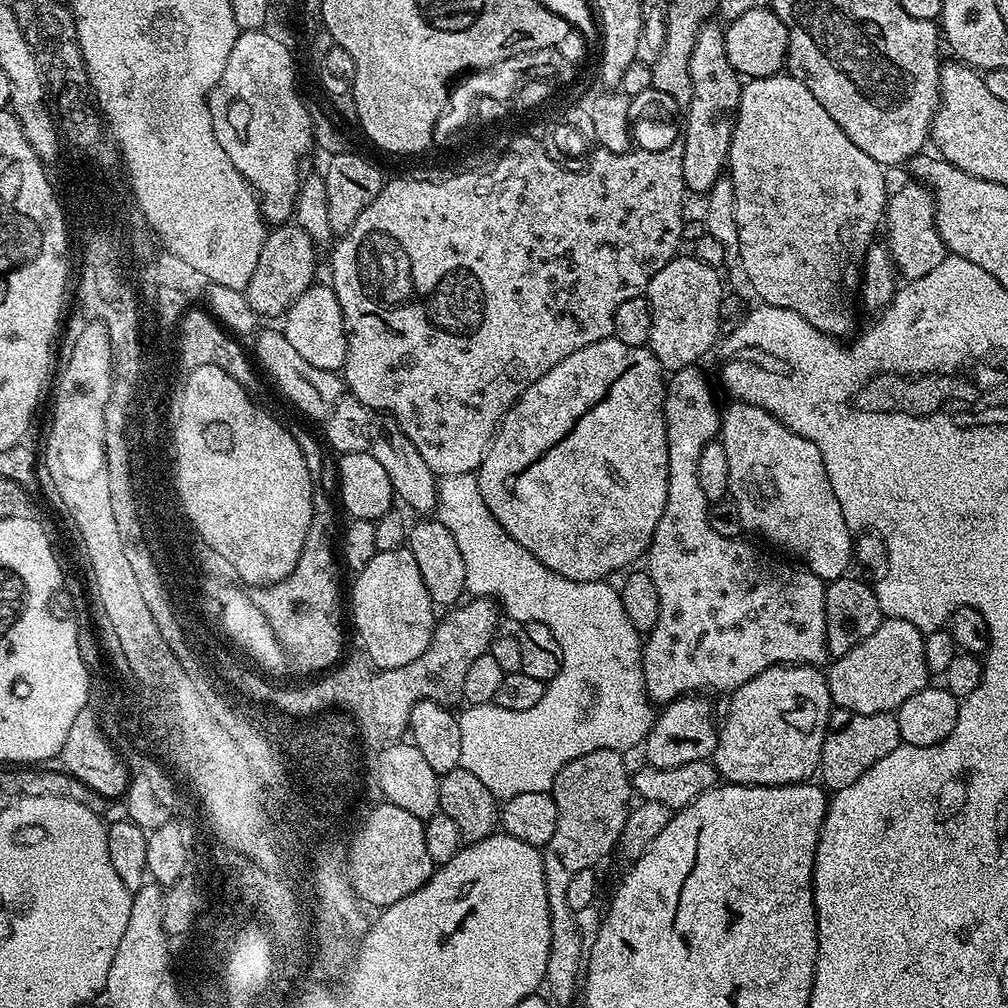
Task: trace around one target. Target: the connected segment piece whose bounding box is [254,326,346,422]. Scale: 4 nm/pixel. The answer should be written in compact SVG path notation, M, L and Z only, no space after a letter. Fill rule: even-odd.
M261 327L255 333L256 354L254 360L262 369L263 375L268 375L276 383L276 388L301 412L312 420L323 422L334 410L334 406L345 395L346 385L339 375L330 370L318 370L318 366L310 366L290 342L286 342L283 331L272 328ZM264 367L264 370L263 368Z

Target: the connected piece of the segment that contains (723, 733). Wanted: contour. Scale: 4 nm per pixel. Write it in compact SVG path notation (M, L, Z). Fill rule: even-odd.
M776 664L731 693L724 724L719 725L714 765L730 784L802 784L820 767L828 713L834 705L828 677L811 664Z

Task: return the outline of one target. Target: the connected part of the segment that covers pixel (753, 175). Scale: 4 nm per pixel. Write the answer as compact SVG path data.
M777 74L763 76L757 80L749 79L741 87L740 108L736 111L736 125L730 142L726 168L730 173L736 195L734 210L737 211L738 246L740 247L738 264L744 267L744 276L752 283L753 290L761 296L761 301L775 308L785 308L794 314L802 314L802 318L806 318L810 326L814 326L819 332L824 332L830 337L845 338L844 336L848 335L851 337L857 331L856 304L858 308L858 289L862 279L861 265L864 263L865 254L869 248L873 247L875 240L872 239L875 238L876 231L879 228L881 231L886 220L890 187L888 188L887 182L884 181L885 165L874 162L870 154L858 150L858 146L854 146L854 142L846 138L842 126L838 126L838 122L834 122L834 118L830 118L830 114L822 110L822 102L818 102L818 98L814 98L814 94L806 90L802 81L791 74Z

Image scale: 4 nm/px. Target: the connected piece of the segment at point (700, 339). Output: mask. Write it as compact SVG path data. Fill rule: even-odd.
M680 254L669 264L662 266L662 270L658 270L658 274L654 274L654 278L650 278L646 295L652 311L652 325L646 347L654 354L654 358L660 363L661 368L669 373L677 372L680 368L699 365L701 363L699 360L712 347L712 351L717 347L718 337L721 335L720 303L726 295L726 288L720 285L720 275L721 273L717 269L706 266L706 262L697 260L695 256Z

